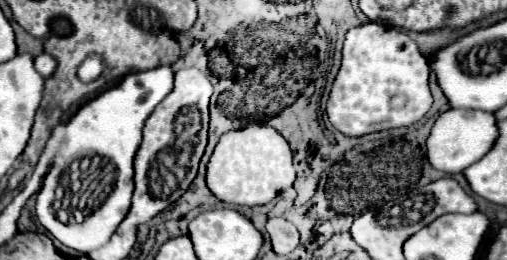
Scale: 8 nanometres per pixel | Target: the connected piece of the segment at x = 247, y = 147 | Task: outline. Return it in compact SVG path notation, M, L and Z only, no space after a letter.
M259 120L248 123L241 130L227 132L219 138L209 162L205 182L207 188L225 204L235 206L261 206L271 202L279 192L293 186L295 168L291 166L293 154L287 140L273 128L263 126Z

